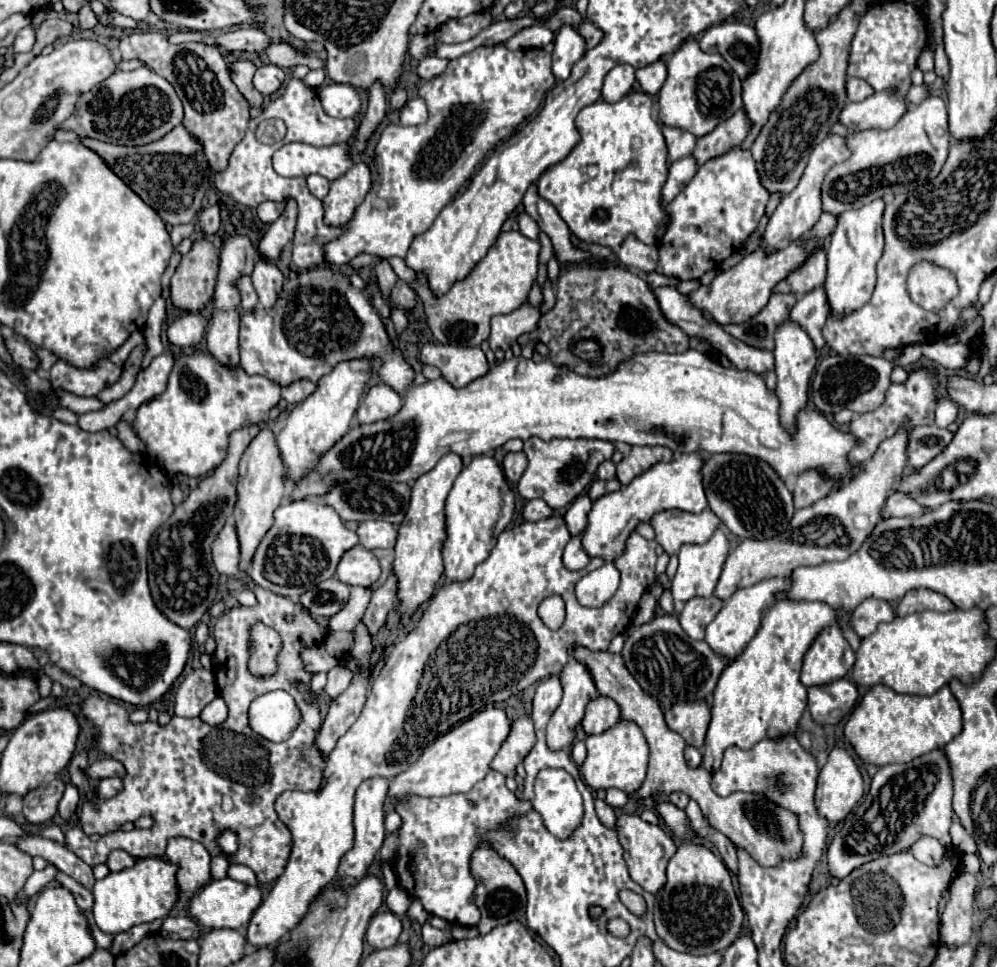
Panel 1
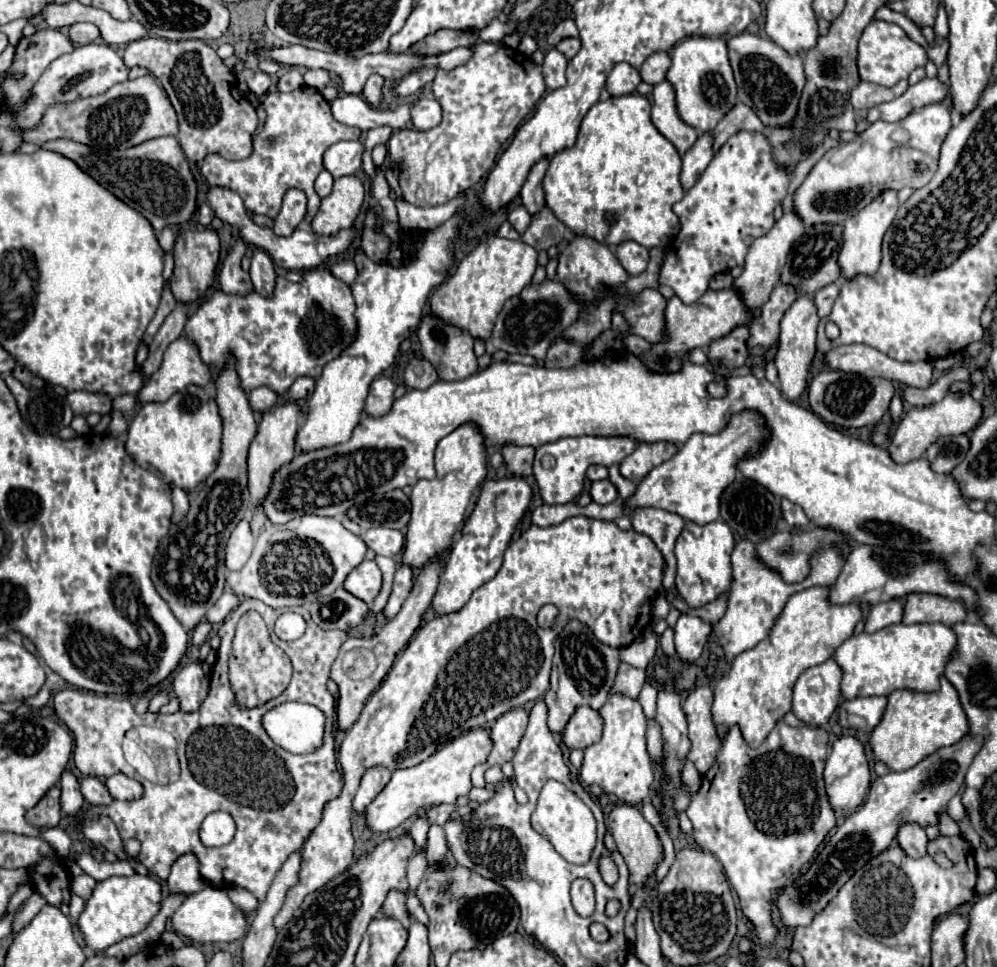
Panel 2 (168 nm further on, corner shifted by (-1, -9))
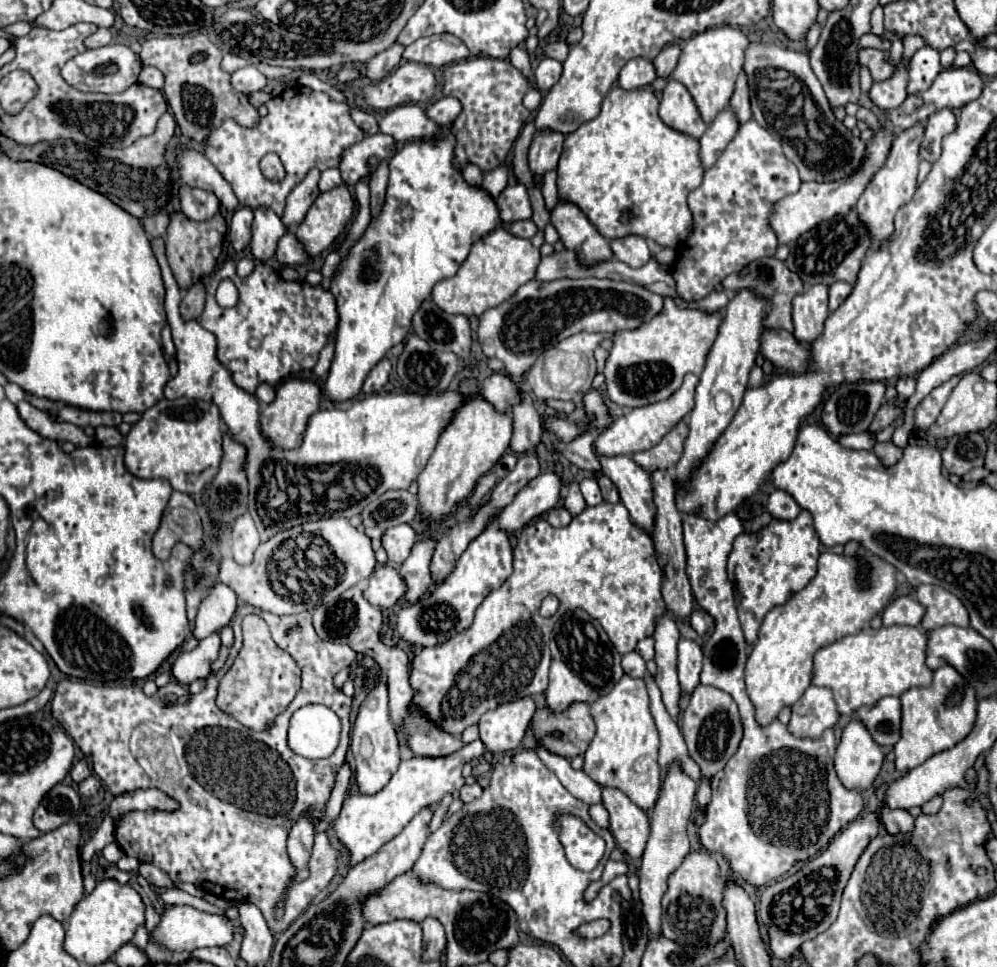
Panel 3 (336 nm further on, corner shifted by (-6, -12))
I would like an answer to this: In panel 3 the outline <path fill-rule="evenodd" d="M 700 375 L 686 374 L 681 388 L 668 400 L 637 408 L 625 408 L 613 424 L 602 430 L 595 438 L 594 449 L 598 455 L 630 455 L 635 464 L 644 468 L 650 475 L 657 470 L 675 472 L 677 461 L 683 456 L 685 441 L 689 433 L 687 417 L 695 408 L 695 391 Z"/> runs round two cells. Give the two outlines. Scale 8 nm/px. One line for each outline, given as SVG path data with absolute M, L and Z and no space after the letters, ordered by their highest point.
M686 374L681 388L678 388L677 392L674 392L668 400L637 408L625 408L622 416L617 417L609 428L602 430L599 436L595 438L594 449L596 453L604 456L631 456L655 446L680 420L687 420L688 415L695 408L695 391L699 379L700 375Z
M680 420L655 446L632 454L632 460L650 475L657 470L668 470L673 473L677 461L683 456L688 433L687 420Z

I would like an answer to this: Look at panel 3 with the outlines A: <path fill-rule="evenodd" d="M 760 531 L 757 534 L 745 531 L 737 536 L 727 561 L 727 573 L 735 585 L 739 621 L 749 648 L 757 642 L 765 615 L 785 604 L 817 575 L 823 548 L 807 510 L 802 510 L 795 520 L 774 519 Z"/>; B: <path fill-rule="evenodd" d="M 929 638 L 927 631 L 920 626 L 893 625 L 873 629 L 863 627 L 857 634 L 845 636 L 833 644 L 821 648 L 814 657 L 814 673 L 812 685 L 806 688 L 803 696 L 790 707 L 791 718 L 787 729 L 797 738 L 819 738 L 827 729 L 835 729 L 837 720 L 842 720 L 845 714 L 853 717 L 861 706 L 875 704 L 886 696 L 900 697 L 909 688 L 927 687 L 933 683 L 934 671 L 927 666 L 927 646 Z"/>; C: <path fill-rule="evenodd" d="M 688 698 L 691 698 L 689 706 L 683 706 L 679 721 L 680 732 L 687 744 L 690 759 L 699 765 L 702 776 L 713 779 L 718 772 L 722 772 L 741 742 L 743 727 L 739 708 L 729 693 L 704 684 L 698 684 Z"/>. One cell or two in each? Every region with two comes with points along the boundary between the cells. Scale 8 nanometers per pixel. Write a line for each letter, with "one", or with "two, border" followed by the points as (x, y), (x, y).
A: one
B: two, border (812, 685), (826, 686), (832, 692), (836, 710), (841, 717)
C: one

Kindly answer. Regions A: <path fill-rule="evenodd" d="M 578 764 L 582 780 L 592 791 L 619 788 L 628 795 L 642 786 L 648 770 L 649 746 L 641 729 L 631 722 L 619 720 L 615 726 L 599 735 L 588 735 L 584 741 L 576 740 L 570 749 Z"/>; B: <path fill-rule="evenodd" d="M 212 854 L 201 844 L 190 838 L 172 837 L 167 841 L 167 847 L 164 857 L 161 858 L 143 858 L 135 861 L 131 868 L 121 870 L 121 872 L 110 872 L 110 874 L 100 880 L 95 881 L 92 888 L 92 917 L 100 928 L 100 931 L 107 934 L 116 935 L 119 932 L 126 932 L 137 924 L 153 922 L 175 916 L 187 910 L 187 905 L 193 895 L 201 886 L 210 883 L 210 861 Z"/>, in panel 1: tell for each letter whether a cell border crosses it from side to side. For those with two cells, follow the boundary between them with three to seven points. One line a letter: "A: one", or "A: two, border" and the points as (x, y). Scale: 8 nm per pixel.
A: two, border (584, 741), (586, 755), (579, 768)
B: two, border (164, 857), (178, 865), (175, 875), (178, 884), (178, 898), (170, 910), (170, 915)

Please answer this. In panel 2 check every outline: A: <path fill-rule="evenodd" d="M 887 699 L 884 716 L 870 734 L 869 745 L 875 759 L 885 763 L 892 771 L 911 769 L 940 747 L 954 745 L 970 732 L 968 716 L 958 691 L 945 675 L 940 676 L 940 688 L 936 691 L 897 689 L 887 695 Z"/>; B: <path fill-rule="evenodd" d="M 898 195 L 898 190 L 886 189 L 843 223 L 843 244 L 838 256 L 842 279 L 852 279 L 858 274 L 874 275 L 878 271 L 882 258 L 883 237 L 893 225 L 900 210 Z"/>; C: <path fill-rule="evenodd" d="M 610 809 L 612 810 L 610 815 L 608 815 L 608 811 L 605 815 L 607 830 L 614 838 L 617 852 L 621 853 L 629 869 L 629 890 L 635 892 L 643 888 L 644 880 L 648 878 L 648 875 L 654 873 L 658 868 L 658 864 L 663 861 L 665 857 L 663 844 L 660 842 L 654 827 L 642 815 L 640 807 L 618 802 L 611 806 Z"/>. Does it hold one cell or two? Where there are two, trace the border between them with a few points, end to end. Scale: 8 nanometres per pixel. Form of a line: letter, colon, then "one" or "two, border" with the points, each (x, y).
A: one
B: one
C: one

